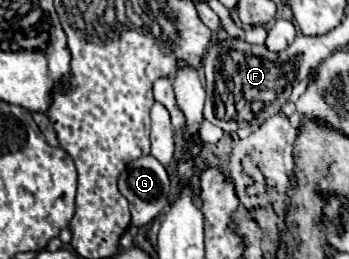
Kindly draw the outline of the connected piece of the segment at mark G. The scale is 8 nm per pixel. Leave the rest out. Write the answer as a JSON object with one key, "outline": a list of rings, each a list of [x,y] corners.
{"outline":[[[153,155],[127,163],[119,175],[119,191],[129,201],[131,223],[137,227],[153,221],[169,205],[169,189],[167,169]]]}

